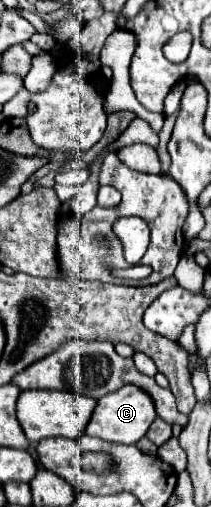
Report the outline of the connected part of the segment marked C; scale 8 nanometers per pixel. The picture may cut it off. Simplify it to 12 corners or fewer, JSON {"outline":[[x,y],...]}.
{"outline":[[135,385],[97,401],[85,435],[135,445],[157,413]]}

